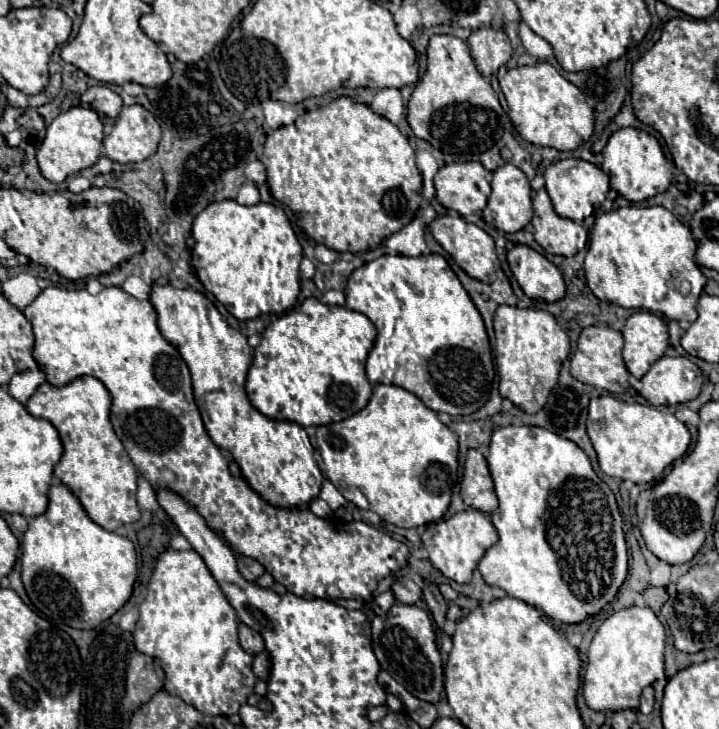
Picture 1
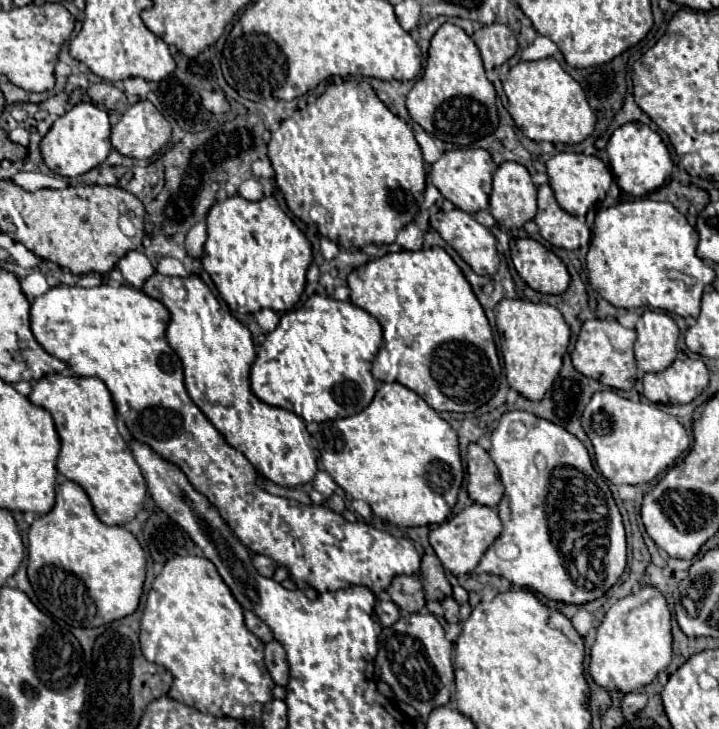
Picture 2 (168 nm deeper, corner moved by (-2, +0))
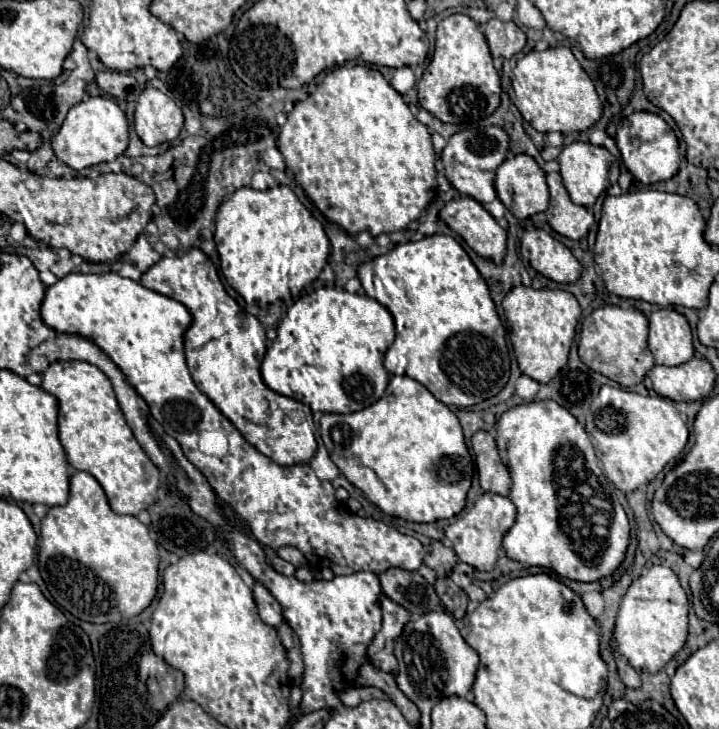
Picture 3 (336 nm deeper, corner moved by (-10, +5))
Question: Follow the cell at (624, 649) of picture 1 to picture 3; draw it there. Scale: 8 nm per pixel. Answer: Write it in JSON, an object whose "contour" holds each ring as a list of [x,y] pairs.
{"contour":[[[653,565],[645,575],[629,585],[621,599],[613,633],[615,651],[625,655],[637,671],[657,673],[685,645],[687,623],[689,599],[679,583],[679,577],[665,565]]]}

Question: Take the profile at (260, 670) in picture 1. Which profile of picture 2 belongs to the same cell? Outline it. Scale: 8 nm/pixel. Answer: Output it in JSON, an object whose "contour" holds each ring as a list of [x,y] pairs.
{"contour":[[[271,640],[267,646],[265,646],[265,666],[273,678],[273,682],[277,686],[285,686],[287,684],[287,658],[285,658],[285,650],[283,646],[277,642],[277,640]]]}

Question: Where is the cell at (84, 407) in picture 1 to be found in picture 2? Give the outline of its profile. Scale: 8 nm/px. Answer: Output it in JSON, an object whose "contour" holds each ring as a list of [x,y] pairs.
{"contour":[[[47,374],[35,382],[29,400],[35,406],[45,408],[55,420],[61,438],[57,470],[87,492],[93,510],[103,524],[123,526],[131,522],[143,508],[147,484],[131,448],[119,434],[115,404],[105,382],[85,376]]]}

